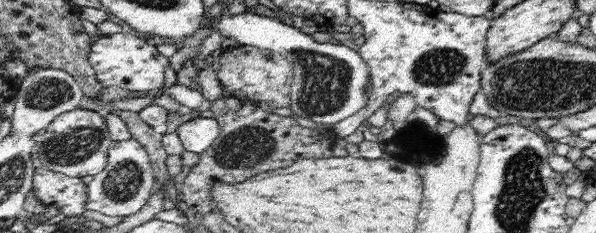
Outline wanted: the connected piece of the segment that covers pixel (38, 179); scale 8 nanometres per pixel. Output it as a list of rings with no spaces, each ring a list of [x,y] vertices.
[[[37,168],[32,178],[32,190],[41,204],[57,206],[63,216],[82,217],[81,214],[86,211],[88,186],[81,177]]]

